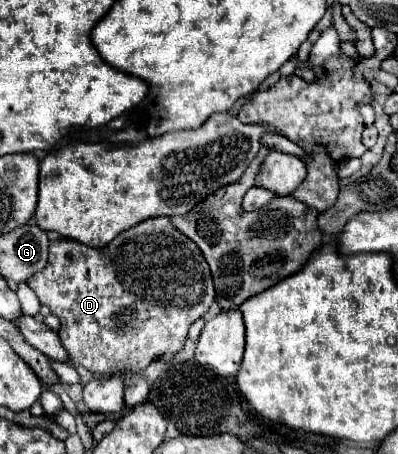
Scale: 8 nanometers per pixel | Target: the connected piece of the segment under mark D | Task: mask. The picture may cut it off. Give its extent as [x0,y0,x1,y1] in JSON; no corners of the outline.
[28,218,216,374]

